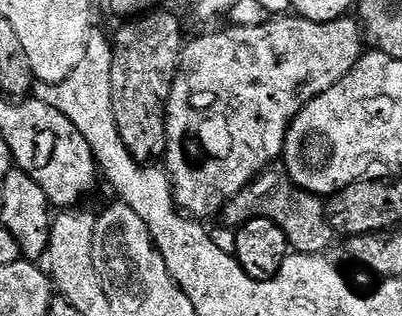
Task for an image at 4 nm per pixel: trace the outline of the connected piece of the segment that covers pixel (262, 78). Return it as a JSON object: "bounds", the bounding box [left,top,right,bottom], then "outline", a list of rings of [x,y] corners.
{"bounds":[163,17,363,221],"outline":[[[273,17],[269,23],[257,25],[254,28],[227,26],[226,31],[217,31],[214,35],[201,35],[198,39],[190,38],[181,53],[181,65],[177,73],[177,80],[173,83],[169,108],[165,111],[165,136],[167,149],[163,166],[169,173],[169,180],[173,186],[173,200],[184,214],[198,220],[206,221],[212,215],[220,216],[231,200],[240,193],[248,183],[252,183],[262,171],[272,168],[273,163],[282,158],[285,149],[285,135],[289,132],[289,125],[306,105],[315,97],[327,93],[331,85],[343,81],[347,73],[355,66],[363,54],[363,28],[356,18],[342,17],[329,20],[326,23],[316,23],[300,17],[293,19],[279,19]]]}

